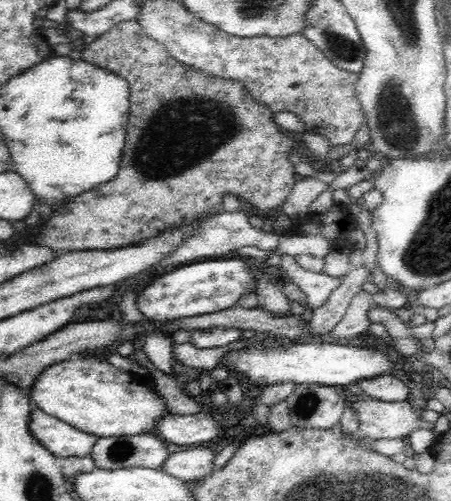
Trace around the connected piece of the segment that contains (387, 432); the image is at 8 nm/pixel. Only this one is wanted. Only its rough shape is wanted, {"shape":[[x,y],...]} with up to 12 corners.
{"shape":[[353,388],[346,409],[370,439],[433,429],[408,401],[382,402]]}

